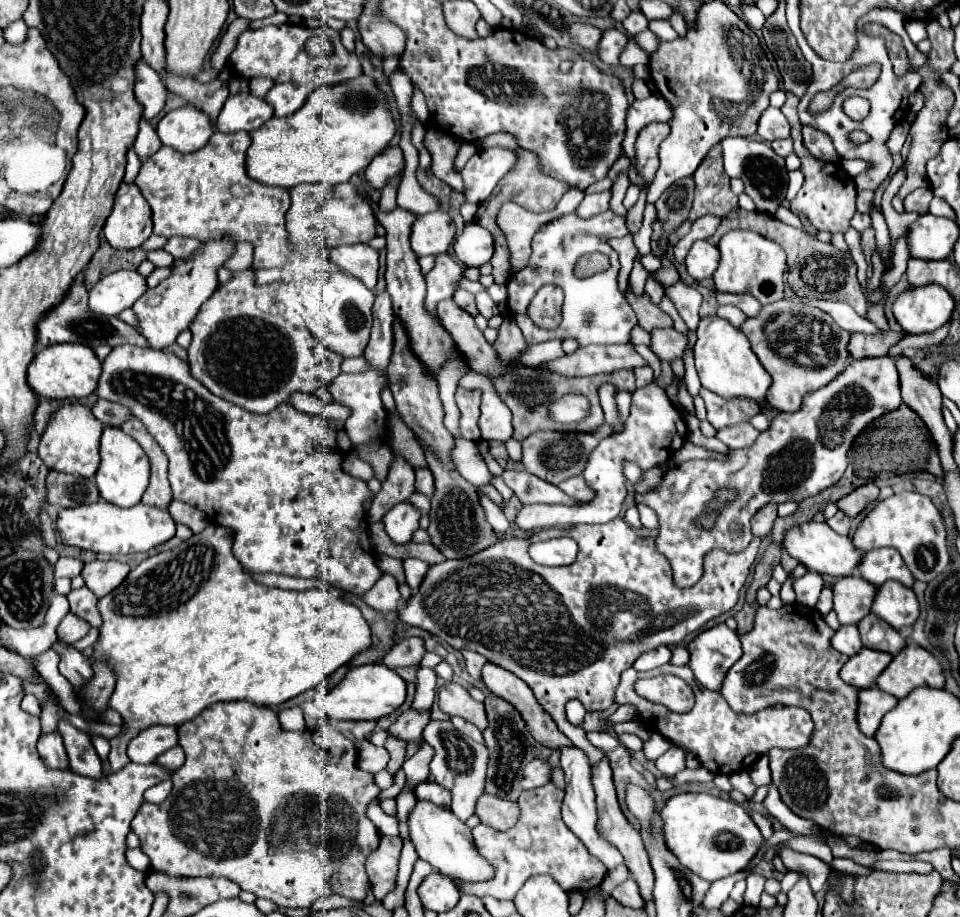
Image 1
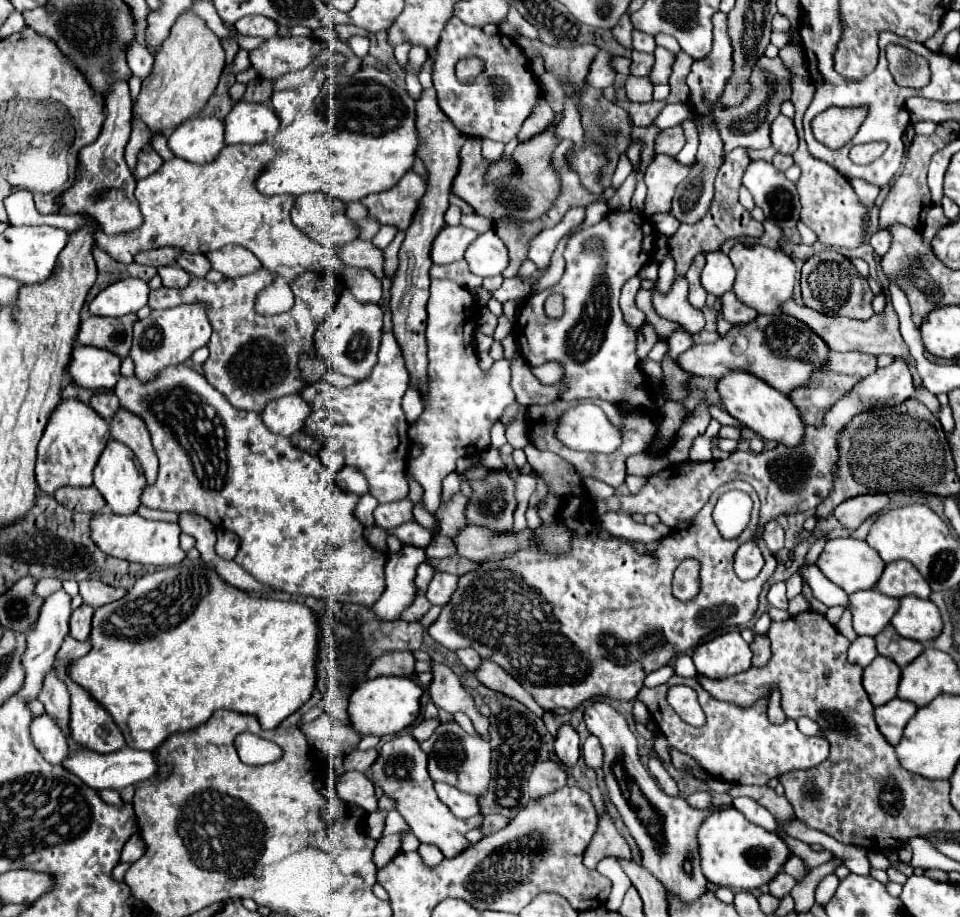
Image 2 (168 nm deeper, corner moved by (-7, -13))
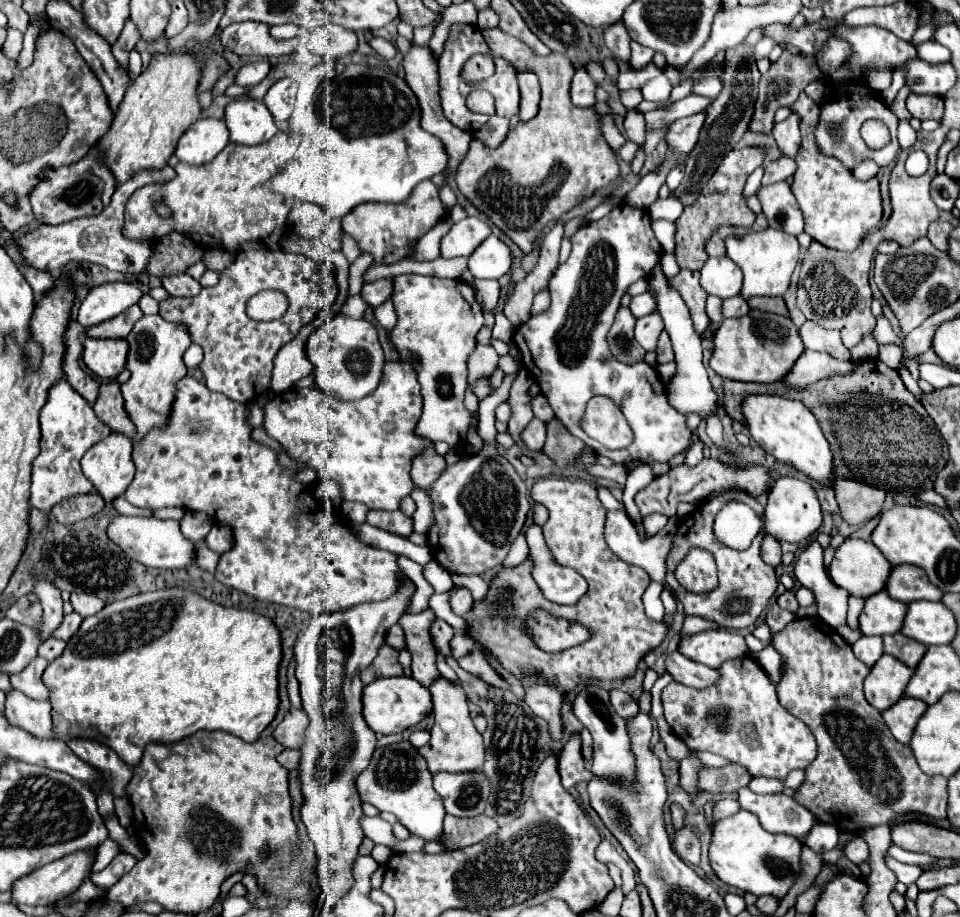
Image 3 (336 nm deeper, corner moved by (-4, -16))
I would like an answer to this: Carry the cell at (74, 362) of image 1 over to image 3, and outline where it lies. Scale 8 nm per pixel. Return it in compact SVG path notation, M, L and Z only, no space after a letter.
M94 340L84 342L84 364L100 380L114 380L126 364L128 344L126 340Z

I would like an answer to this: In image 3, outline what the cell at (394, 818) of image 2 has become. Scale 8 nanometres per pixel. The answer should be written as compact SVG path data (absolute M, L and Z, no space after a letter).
M358 855L353 865L353 877L357 886L368 895L371 888L370 877L377 870L379 864L371 855Z

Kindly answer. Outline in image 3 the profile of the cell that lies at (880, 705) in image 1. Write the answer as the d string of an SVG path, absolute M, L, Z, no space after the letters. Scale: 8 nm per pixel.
M902 696L894 706L890 706L888 710L882 712L882 718L886 720L892 736L900 744L908 744L910 736L914 732L914 726L918 722L918 718L926 712L926 708L928 706L922 700Z

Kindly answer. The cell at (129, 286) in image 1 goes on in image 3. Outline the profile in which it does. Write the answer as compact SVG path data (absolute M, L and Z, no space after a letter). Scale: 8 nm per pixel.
M108 282L108 284L96 286L82 302L78 312L78 322L84 328L90 328L94 324L110 320L126 312L126 308L138 304L142 296L144 292L138 286L128 282Z

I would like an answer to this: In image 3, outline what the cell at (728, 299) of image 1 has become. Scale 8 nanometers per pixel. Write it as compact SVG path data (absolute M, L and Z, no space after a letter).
M734 296L734 298L726 298L722 304L722 314L724 318L740 318L746 316L750 312L748 302L742 296Z

